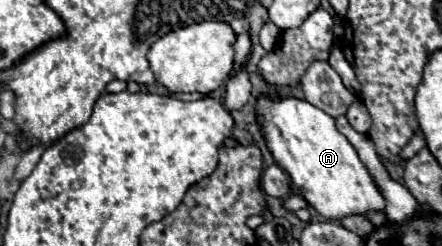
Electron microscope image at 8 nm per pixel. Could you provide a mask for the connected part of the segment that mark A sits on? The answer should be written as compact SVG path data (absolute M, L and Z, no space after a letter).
M260 95L254 103L256 119L260 125L260 133L266 141L268 151L276 159L276 163L290 175L292 183L300 189L300 195L324 217L328 219L340 219L352 213L366 213L372 209L384 209L384 197L380 189L374 185L368 169L362 165L356 149L348 143L348 139L336 129L334 119L324 113L322 109L314 107L308 101L296 99L296 97L284 97L284 99L270 99L268 95Z

